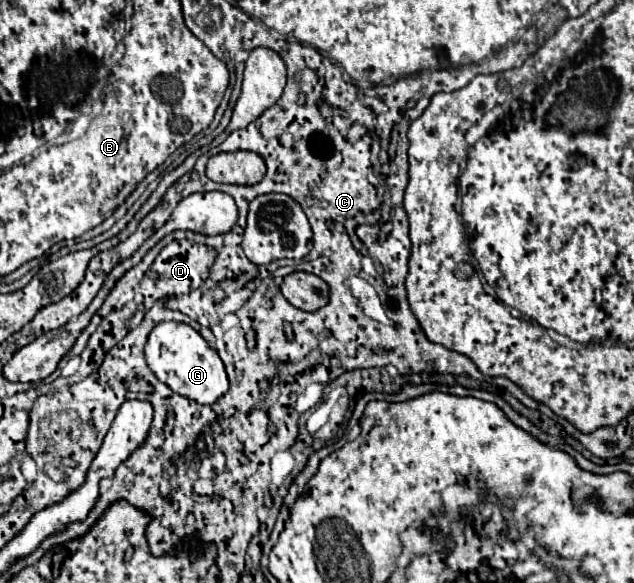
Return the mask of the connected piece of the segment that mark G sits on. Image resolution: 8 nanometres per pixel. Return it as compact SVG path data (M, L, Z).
M162 322L158 324L146 342L146 364L154 376L170 386L176 394L196 400L198 404L214 404L228 392L228 376L218 354L206 344L206 340L188 324Z

